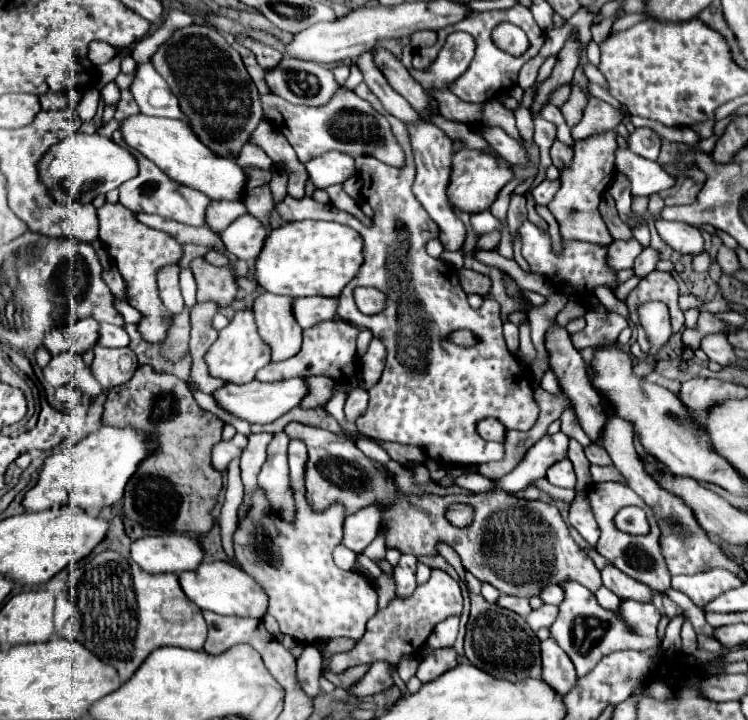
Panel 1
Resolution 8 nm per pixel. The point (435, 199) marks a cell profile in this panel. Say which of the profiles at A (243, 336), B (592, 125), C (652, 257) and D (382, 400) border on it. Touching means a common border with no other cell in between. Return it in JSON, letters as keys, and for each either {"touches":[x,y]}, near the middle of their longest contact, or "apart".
{"A":"apart","B":"apart","C":"apart","D":{"touches":[414,179]}}

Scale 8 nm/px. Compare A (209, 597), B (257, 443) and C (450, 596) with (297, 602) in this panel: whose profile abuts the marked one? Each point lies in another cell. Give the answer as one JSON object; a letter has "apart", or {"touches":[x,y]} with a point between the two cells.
{"A":{"touches":[254,582]},"B":{"touches":[249,507]},"C":{"touches":[366,625]}}

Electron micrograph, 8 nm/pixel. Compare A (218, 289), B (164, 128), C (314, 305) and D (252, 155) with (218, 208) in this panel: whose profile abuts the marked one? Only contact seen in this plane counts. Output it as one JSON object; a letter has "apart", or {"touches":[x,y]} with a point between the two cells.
{"A":"apart","B":{"touches":[226,199]},"C":"apart","D":"apart"}

